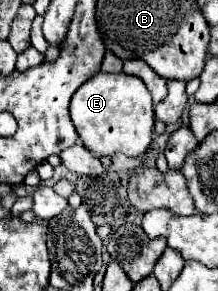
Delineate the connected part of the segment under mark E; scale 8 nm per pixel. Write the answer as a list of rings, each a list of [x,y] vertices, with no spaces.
[[[96,73],[84,85],[76,89],[70,101],[72,123],[84,143],[94,155],[114,155],[124,153],[128,157],[140,157],[150,141],[154,131],[154,103],[142,79],[126,73]]]

